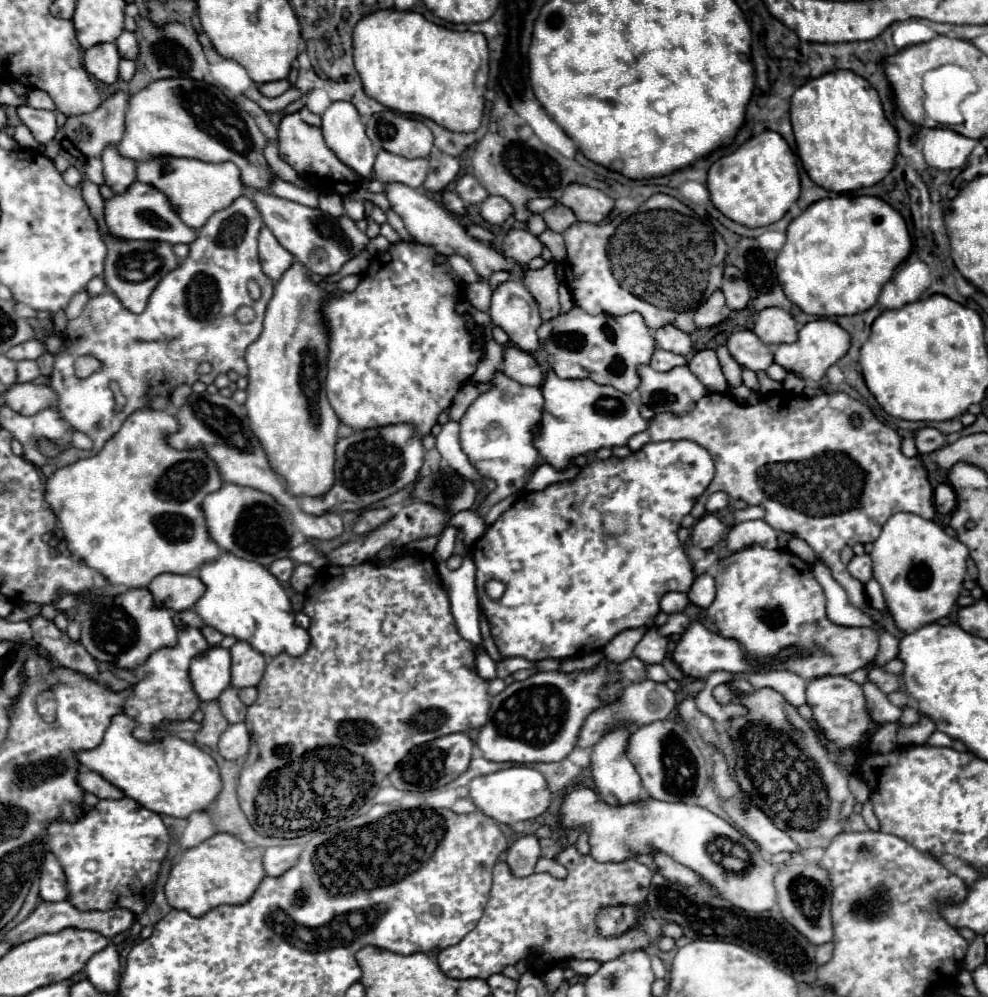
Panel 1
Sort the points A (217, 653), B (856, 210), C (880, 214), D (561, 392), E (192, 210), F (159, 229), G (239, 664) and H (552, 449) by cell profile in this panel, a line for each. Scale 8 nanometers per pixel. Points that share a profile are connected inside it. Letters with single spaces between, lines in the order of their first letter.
A
B C
D H
E
F
G

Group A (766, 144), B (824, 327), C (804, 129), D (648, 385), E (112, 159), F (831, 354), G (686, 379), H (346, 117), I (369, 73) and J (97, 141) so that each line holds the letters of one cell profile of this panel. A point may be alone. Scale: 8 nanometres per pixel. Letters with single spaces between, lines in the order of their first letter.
A
B F
C
D G
E
H
I
J

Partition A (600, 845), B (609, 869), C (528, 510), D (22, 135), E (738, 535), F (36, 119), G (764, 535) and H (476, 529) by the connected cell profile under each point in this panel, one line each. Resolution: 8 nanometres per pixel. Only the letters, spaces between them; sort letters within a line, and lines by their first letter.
A
B
C
D
E G
F
H

